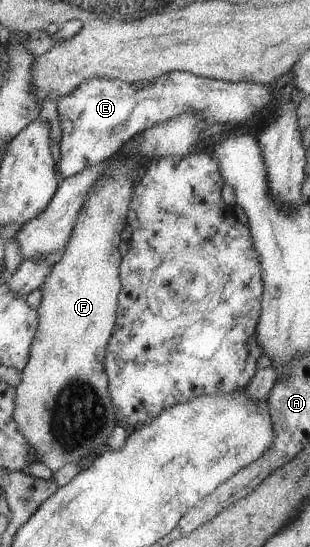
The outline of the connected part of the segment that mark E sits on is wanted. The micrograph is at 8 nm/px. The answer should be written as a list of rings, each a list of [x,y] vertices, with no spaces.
[[[172,71],[163,74],[154,81],[128,84],[119,80],[93,78],[83,82],[74,93],[70,93],[57,103],[61,122],[62,137],[60,145],[60,163],[58,176],[62,179],[82,173],[87,166],[108,161],[133,136],[158,123],[175,119],[182,113],[201,113],[201,118],[208,125],[244,124],[256,114],[266,109],[274,94],[270,85],[255,82],[232,82],[220,79],[199,77],[184,71]]]

